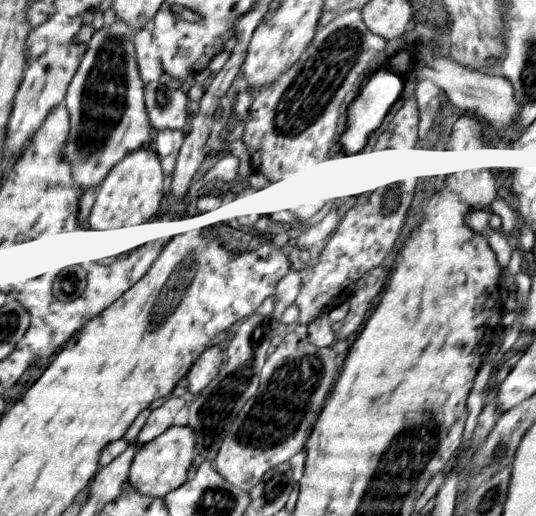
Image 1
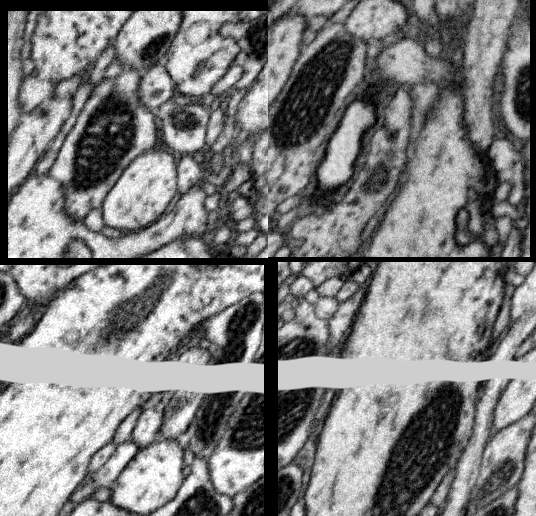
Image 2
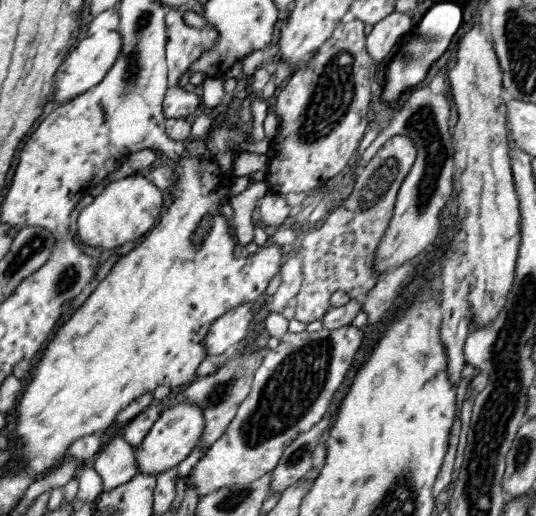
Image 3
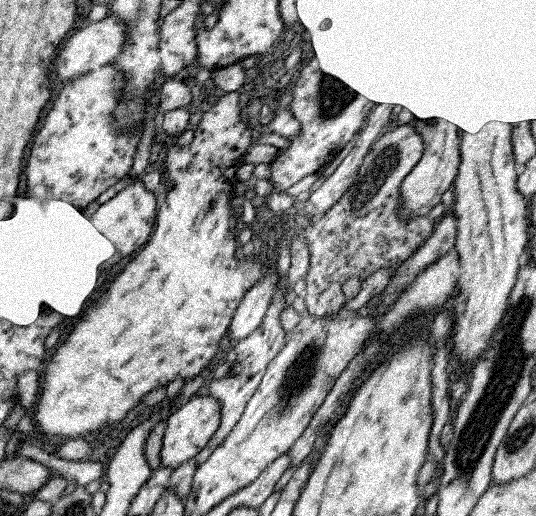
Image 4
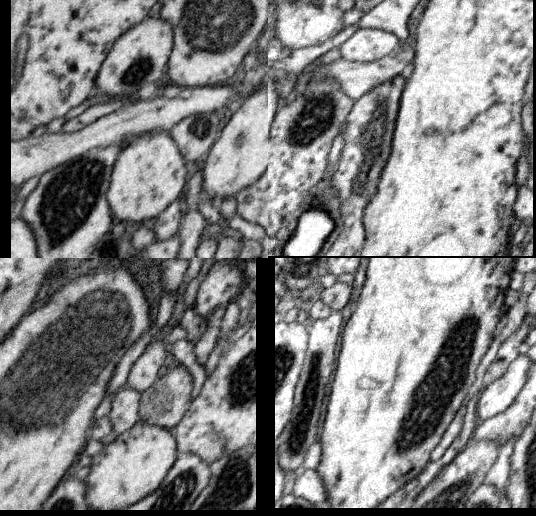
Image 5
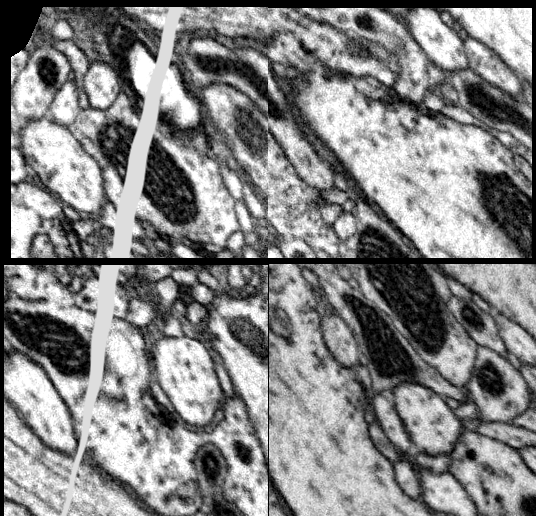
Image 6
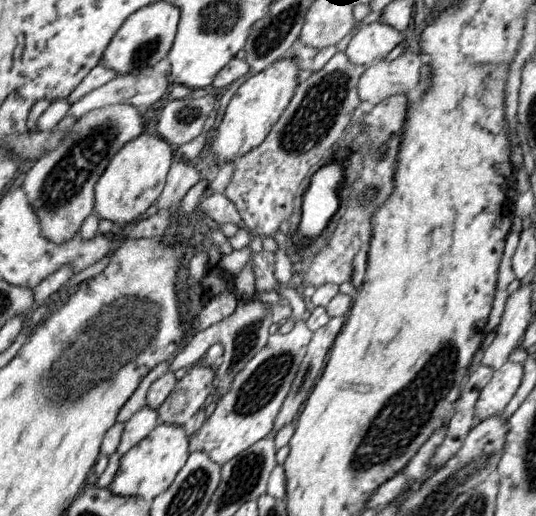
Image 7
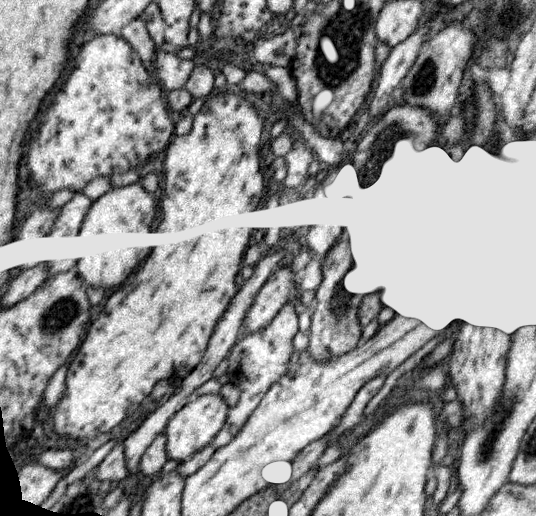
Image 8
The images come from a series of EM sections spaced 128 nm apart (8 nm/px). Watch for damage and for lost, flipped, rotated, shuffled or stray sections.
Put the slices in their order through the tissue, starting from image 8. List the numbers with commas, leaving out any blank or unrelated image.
8, 4, 3, 6, 1, 2, 7, 5

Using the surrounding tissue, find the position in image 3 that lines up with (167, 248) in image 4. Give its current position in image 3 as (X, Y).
(165, 248)

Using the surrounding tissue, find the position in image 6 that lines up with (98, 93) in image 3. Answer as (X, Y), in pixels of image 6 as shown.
(55, 372)

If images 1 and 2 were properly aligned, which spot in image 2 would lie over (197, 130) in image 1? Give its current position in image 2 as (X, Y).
(213, 141)

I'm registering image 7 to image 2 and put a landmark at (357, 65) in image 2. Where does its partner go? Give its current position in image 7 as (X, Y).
(361, 86)

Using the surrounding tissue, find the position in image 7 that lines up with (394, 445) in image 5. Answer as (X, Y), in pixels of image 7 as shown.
(369, 442)

